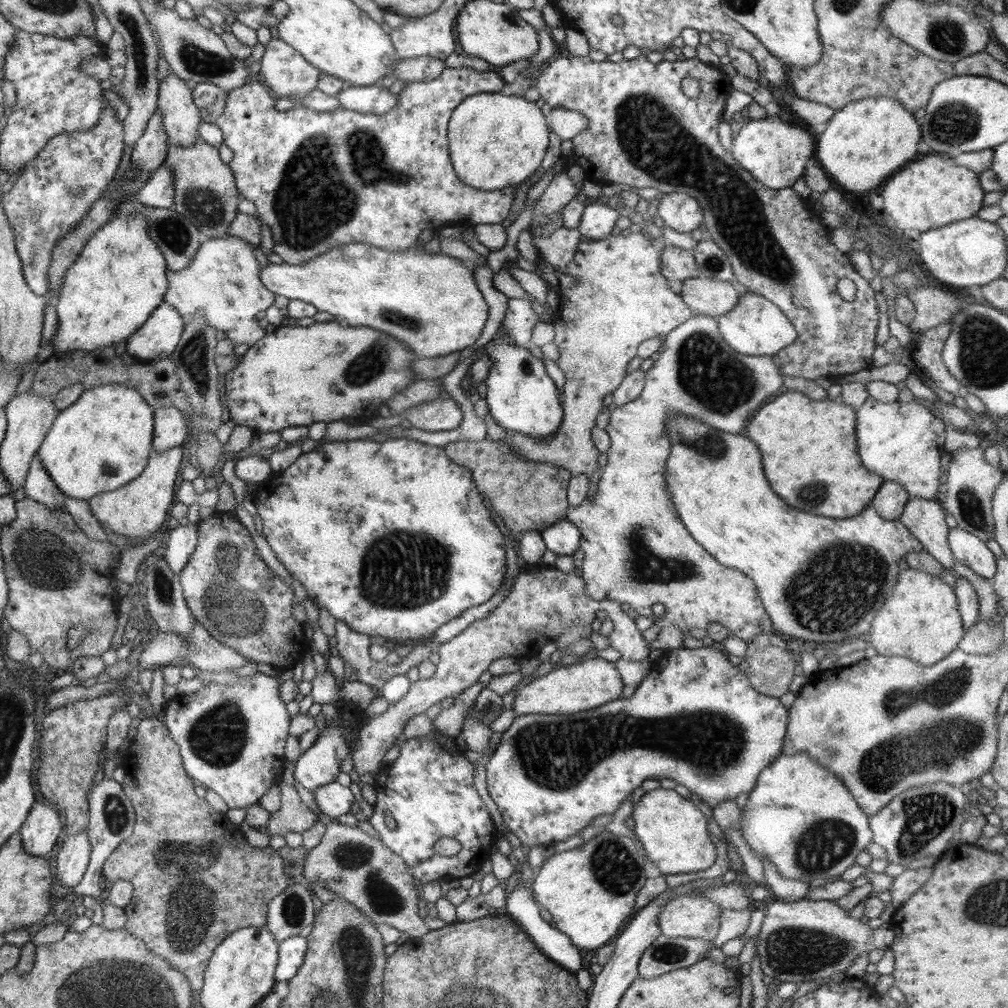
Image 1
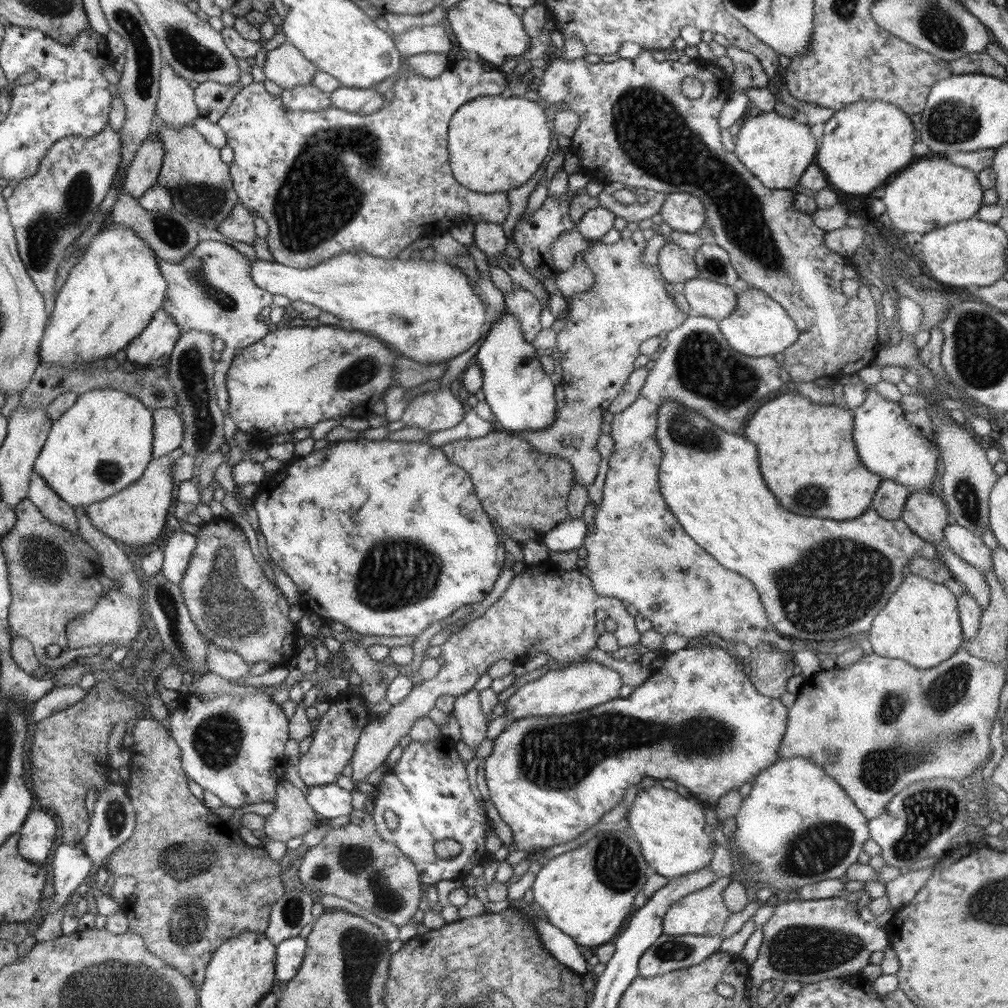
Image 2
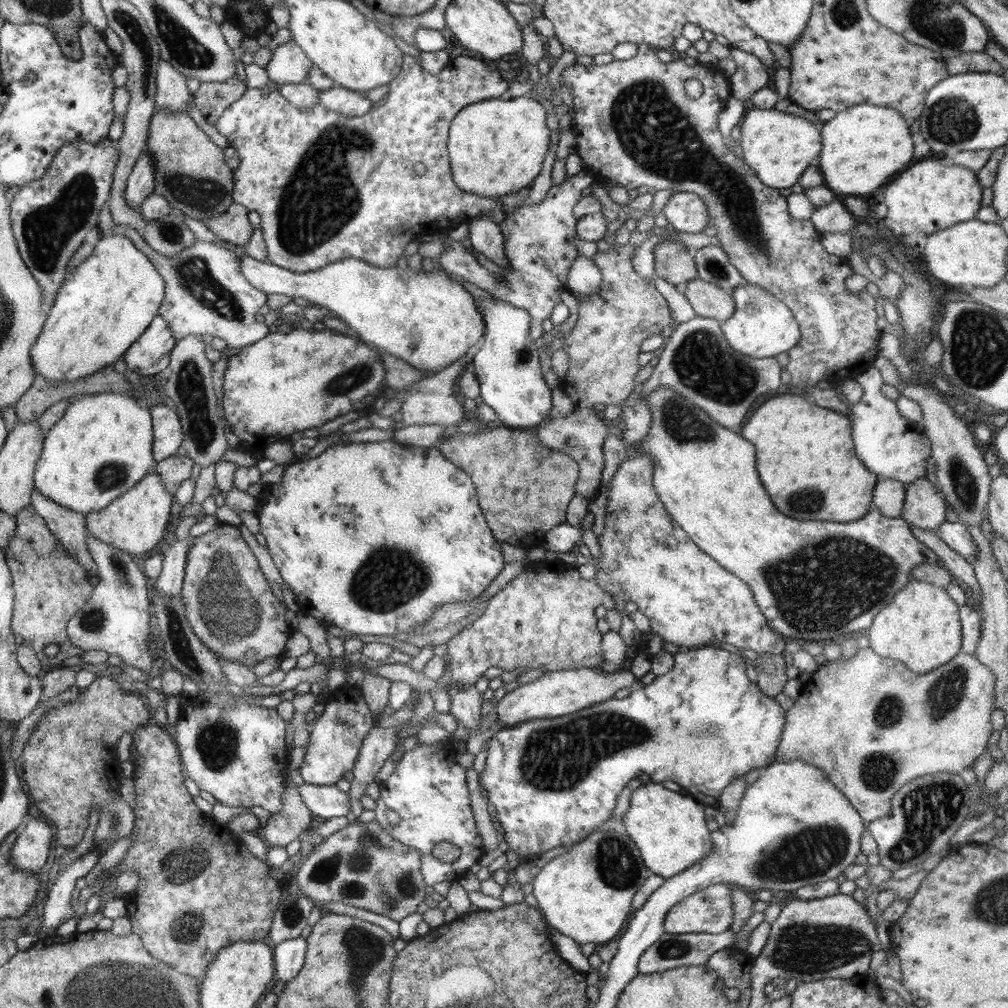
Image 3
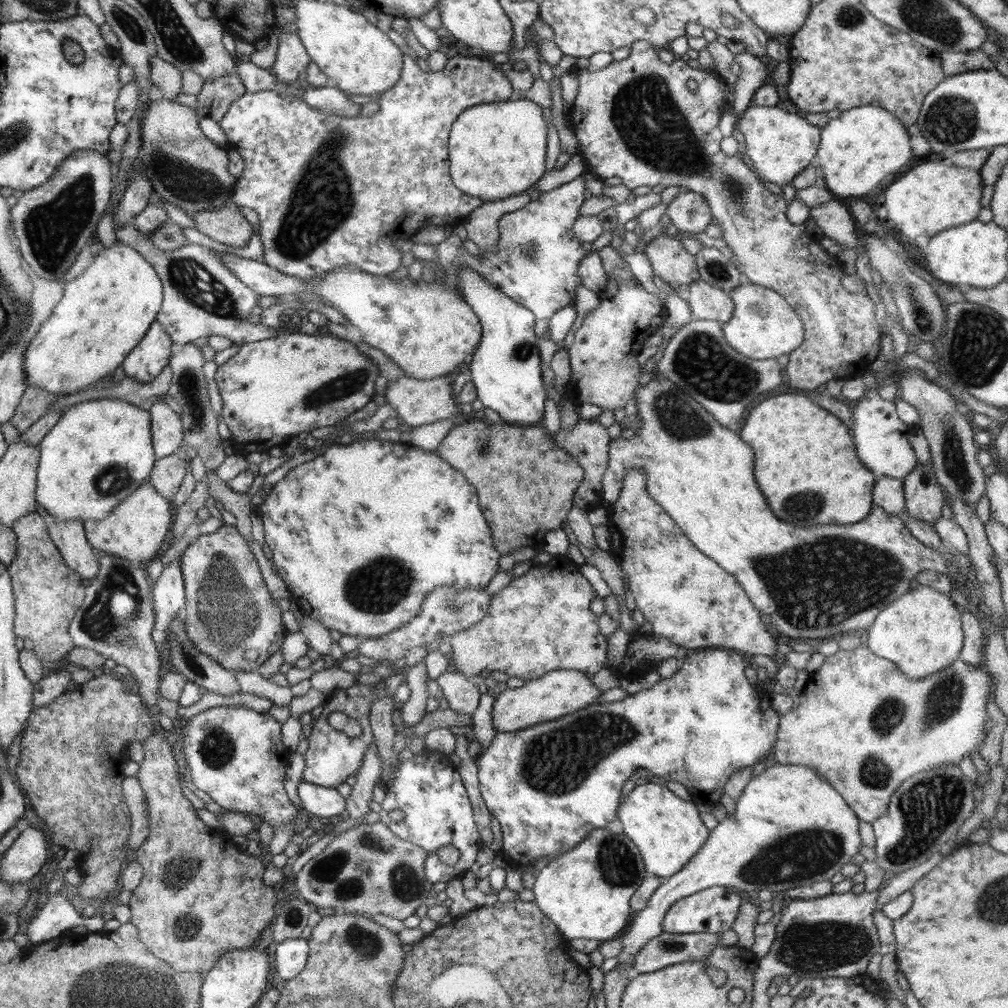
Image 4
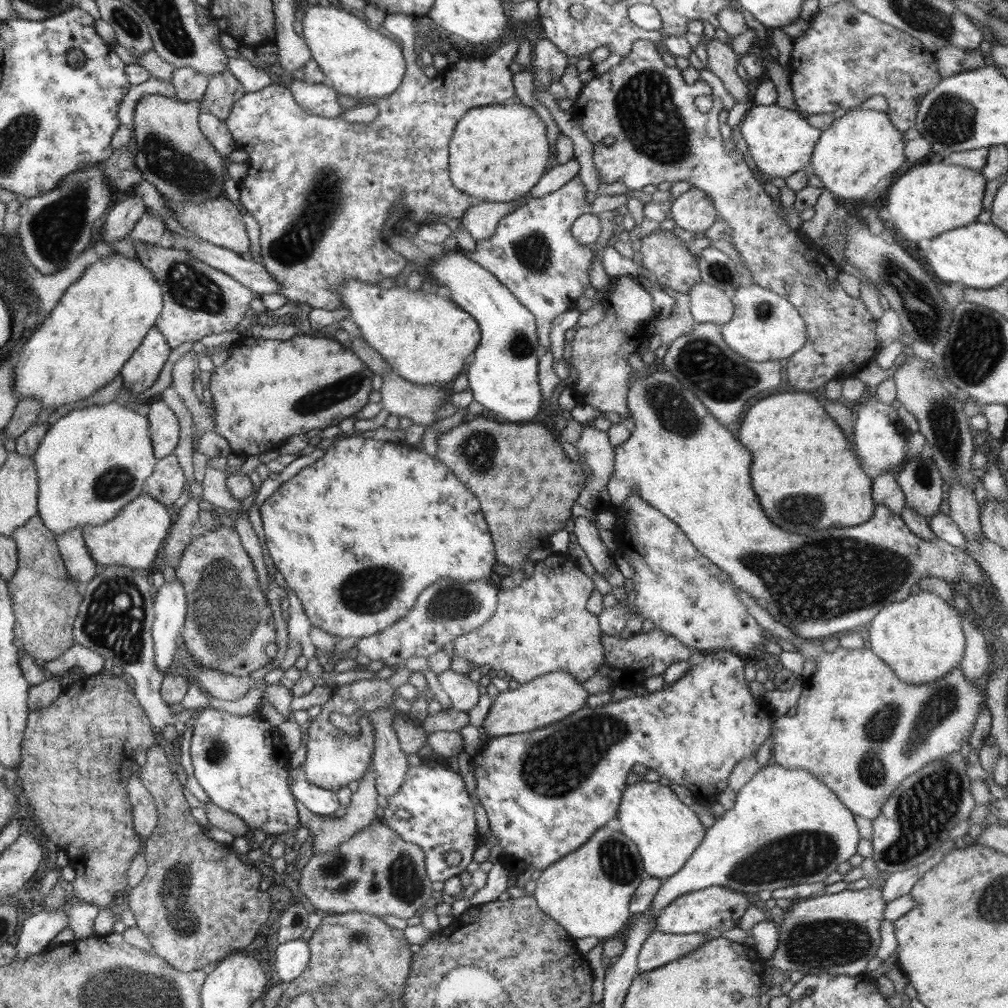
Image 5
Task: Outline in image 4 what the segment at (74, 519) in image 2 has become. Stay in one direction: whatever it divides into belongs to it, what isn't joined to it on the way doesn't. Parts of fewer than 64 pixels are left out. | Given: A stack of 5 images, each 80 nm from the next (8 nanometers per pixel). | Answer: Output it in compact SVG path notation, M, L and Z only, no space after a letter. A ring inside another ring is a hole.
M37 502L37 513L44 519L53 540L65 563L82 579L93 579L99 571L98 556L87 541L84 521L57 520Z

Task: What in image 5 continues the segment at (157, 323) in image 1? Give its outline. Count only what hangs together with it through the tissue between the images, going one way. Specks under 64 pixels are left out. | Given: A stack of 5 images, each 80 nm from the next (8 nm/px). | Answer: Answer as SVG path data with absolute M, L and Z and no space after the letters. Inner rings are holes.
M153 326L121 368L119 374L122 376L123 388L129 392L146 392L158 380L170 354L166 338Z

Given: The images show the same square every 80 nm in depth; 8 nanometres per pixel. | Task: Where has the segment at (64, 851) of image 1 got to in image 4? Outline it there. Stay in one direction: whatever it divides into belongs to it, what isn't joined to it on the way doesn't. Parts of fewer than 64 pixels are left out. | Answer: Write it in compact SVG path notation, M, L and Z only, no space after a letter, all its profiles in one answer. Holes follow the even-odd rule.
M63 887L50 896L42 910L30 921L26 936L31 943L24 948L40 946L75 926L84 925L91 933L102 931L105 922L101 916L86 918L79 914L68 900L66 889Z

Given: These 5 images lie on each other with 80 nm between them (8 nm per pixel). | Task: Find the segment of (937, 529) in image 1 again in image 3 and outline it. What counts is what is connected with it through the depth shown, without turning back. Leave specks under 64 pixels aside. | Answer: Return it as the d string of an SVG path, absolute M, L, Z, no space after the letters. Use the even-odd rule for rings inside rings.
M927 478L914 480L906 488L901 517L910 526L937 533L948 508L941 492Z

